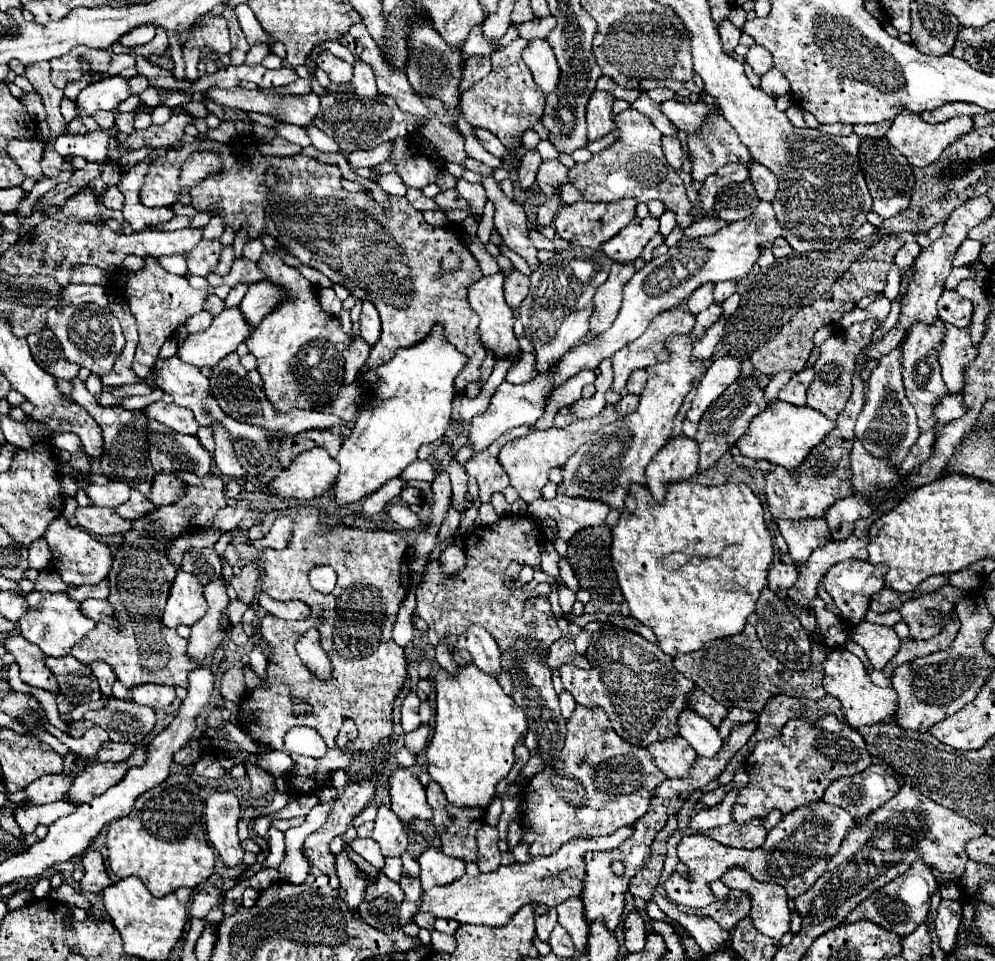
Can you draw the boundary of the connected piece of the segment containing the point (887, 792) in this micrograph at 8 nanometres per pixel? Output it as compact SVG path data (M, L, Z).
M871 765L865 773L857 773L857 777L841 777L841 781L833 781L823 795L823 801L845 809L855 821L861 821L895 797L899 789L901 787L893 775L881 773Z

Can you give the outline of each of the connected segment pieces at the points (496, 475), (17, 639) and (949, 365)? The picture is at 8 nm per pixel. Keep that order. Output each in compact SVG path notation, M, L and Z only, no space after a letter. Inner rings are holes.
M523 425L523 427L515 427L515 429L507 431L497 441L493 441L485 451L473 453L471 459L465 463L467 475L471 475L471 477L477 479L479 497L481 497L483 503L487 503L495 491L503 491L509 485L509 477L507 477L507 473L503 471L503 467L499 465L499 459L497 459L499 451L509 441L527 437L529 429L531 429L529 425Z
M11 635L5 639L5 649L13 653L15 661L21 667L21 681L33 687L41 687L45 691L51 693L59 693L57 691L57 681L53 677L53 673L49 673L49 669L45 669L45 655L41 653L41 649L37 649L37 645L25 641L25 637Z
M945 323L945 335L937 347L937 357L943 367L943 379L949 387L949 393L961 393L963 371L967 363L977 357L977 349L971 343L969 331Z

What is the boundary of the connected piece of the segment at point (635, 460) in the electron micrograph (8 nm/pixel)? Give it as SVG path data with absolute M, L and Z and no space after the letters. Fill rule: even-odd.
M691 333L681 337L671 337L667 341L671 359L661 365L653 365L647 369L649 379L641 393L641 401L637 411L623 417L623 421L615 421L599 429L589 443L581 445L579 451L569 457L569 461L561 467L563 481L557 485L557 495L567 497L585 497L593 501L601 501L609 505L609 509L625 511L625 497L629 495L629 487L633 483L647 485L645 469L651 459L665 447L671 437L673 417L679 411L683 397L691 391L691 381L701 373L703 361L691 363L691 351L699 337Z

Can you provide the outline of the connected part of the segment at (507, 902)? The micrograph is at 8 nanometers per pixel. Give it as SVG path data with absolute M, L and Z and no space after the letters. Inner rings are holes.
M621 827L607 837L593 839L573 839L559 847L549 857L533 857L529 863L513 863L509 867L499 867L493 873L481 873L477 877L463 875L451 885L443 885L437 889L429 889L423 893L423 901L419 911L431 911L435 917L455 919L459 923L471 925L491 925L503 927L511 921L511 917L523 905L547 905L557 907L571 897L581 897L583 881L585 881L585 853L587 851L613 851L617 849L629 835L633 827Z

